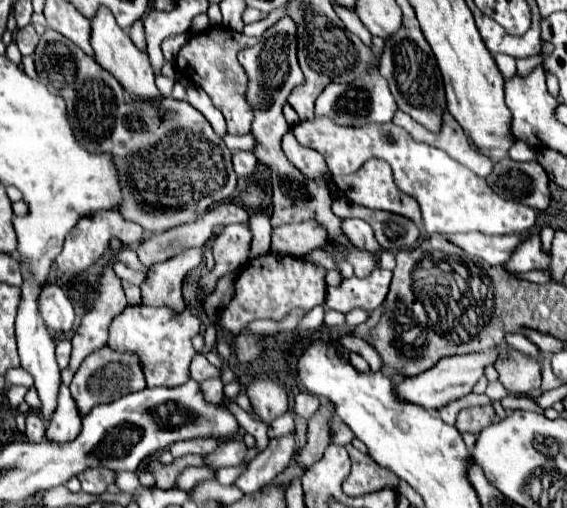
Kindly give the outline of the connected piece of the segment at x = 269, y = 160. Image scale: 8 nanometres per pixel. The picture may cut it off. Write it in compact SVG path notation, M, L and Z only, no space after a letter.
M292 16L280 18L274 26L270 26L262 36L260 42L252 48L246 48L238 54L240 64L248 72L250 84L248 84L248 102L254 108L254 124L252 134L258 140L256 158L268 166L270 170L270 186L274 194L274 214L272 214L272 226L280 224L298 224L306 220L316 220L326 232L328 240L334 240L336 246L342 246L346 250L344 258L354 266L356 276L368 276L374 268L378 268L378 256L366 250L356 248L348 242L344 230L342 230L342 218L338 218L332 212L332 194L328 188L330 172L324 178L308 178L296 166L292 166L286 158L286 154L280 148L280 138L286 132L286 120L282 116L282 106L288 102L288 96L292 90L300 84L304 84L304 74L298 66L298 24Z

